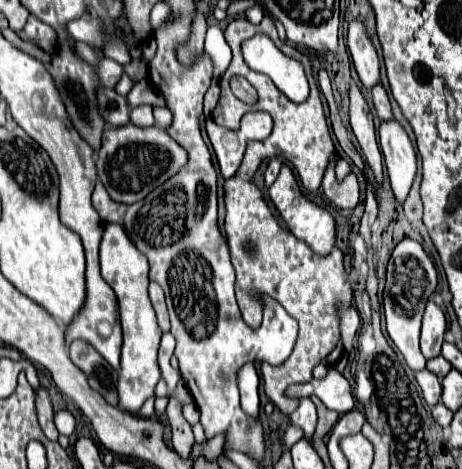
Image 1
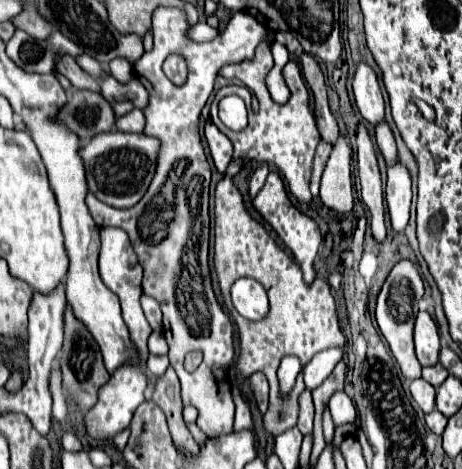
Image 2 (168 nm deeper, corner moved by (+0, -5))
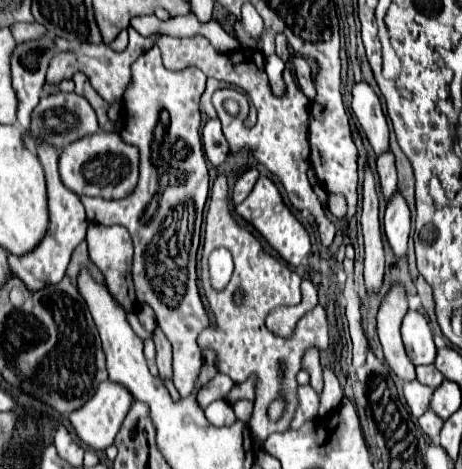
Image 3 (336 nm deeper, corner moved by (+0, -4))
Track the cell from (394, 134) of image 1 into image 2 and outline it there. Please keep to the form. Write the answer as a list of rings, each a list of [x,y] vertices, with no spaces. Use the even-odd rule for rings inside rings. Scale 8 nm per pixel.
[[[399,160],[397,164],[393,164],[393,168],[387,168],[385,200],[393,230],[403,232],[409,220],[409,206],[411,206],[411,174]]]

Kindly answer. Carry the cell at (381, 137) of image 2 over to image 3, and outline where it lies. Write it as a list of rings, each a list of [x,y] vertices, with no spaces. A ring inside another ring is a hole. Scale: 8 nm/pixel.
[[[391,151],[379,155],[377,159],[377,175],[379,175],[379,187],[381,193],[385,197],[385,201],[389,201],[395,191],[397,191],[397,173],[395,173],[395,159],[391,155]]]

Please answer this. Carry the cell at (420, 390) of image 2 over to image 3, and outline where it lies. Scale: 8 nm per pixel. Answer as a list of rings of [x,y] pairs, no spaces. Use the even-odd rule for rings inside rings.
[[[409,381],[403,385],[405,401],[407,401],[407,405],[415,417],[421,417],[429,409],[431,393],[433,393],[433,389],[421,385],[419,381]]]

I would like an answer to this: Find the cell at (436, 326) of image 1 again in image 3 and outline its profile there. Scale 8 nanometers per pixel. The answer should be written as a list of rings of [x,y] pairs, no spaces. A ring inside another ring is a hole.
[[[409,311],[403,317],[401,337],[403,337],[405,351],[413,365],[429,365],[435,361],[433,335],[427,325],[427,319],[421,313]]]

